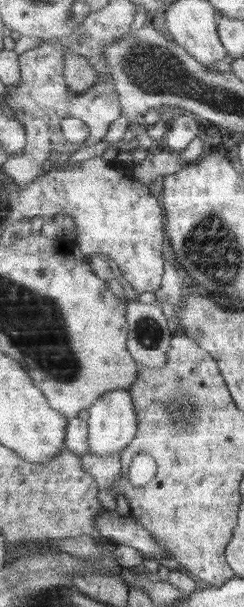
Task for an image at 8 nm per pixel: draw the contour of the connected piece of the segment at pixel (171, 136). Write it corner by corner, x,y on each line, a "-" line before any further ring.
177,113
173,123
167,128
164,139
167,143
167,148
165,150
181,153
185,151
193,141
198,139
201,135
201,125
197,121
197,117
194,114
182,114

